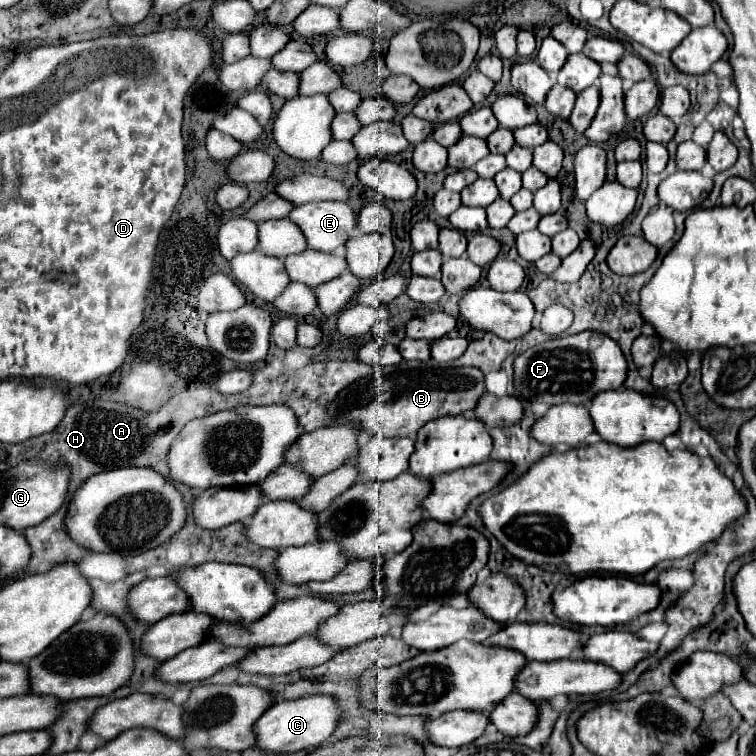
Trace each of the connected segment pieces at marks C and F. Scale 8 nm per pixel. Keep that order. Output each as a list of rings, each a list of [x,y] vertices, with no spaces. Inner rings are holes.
[[[306,695],[294,701],[280,701],[272,705],[256,723],[256,747],[270,753],[294,753],[322,745],[342,721],[344,711],[332,695]]]
[[[582,331],[550,339],[524,351],[514,361],[514,383],[522,399],[532,403],[590,403],[594,395],[608,389],[622,389],[628,377],[628,361],[620,345],[600,331]]]

